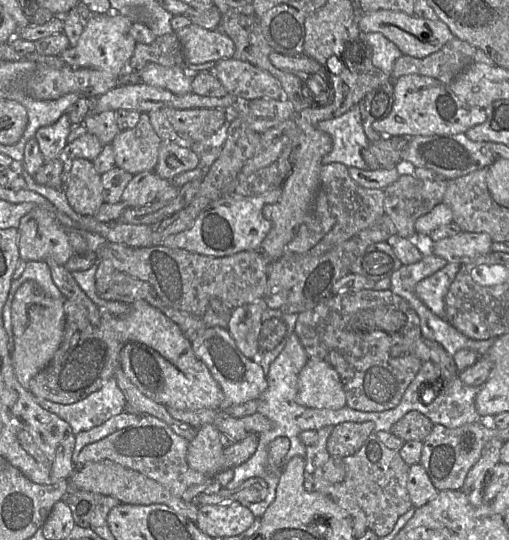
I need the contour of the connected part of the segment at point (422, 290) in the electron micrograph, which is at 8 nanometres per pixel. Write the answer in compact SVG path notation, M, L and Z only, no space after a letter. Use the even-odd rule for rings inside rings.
M448 263L415 287L417 297L437 316L445 318L445 296L462 264Z

